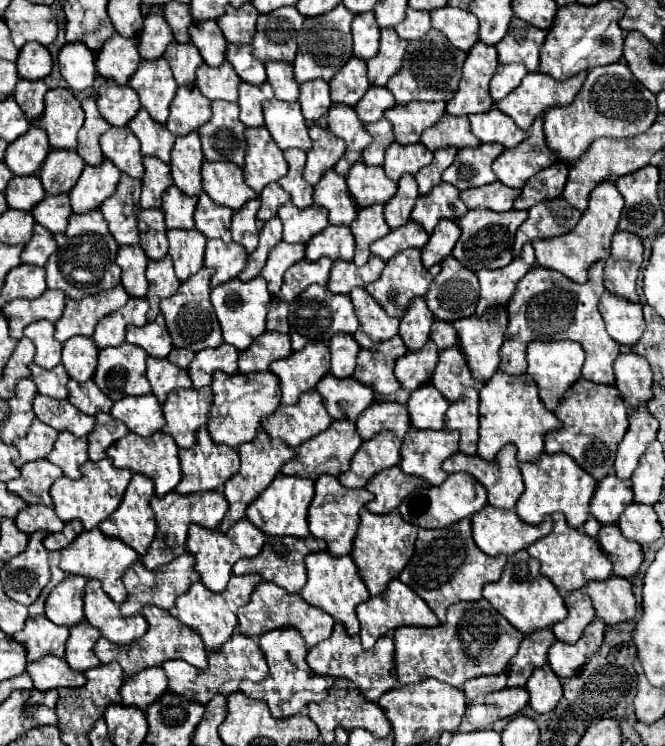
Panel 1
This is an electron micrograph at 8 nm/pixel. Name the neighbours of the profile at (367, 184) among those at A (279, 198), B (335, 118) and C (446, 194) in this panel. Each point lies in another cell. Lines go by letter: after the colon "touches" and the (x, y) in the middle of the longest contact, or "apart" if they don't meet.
A: apart
B: touches (351, 165)
C: apart

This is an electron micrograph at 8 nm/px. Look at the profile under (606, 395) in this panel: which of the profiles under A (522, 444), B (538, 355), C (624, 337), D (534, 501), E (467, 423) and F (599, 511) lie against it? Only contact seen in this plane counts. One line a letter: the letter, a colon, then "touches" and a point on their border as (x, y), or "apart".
A: touches (552, 430)
B: touches (564, 393)
C: apart
D: touches (574, 461)
E: apart
F: touches (605, 475)

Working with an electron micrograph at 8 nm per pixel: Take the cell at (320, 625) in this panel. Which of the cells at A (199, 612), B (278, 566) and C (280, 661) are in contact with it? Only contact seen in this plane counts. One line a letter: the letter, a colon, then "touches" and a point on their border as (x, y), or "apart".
A: touches (244, 604)
B: touches (280, 586)
C: touches (287, 627)

